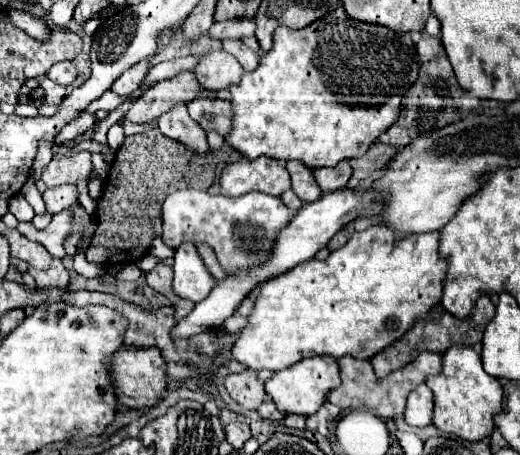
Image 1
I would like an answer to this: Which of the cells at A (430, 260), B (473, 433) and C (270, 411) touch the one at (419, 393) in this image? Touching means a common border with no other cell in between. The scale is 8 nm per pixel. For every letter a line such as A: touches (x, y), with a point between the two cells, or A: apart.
A: apart
B: touches (433, 401)
C: apart

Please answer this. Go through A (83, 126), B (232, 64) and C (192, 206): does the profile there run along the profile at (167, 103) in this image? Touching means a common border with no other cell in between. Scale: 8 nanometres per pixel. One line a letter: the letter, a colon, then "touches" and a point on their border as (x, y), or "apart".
A: apart
B: touches (197, 78)
C: apart

